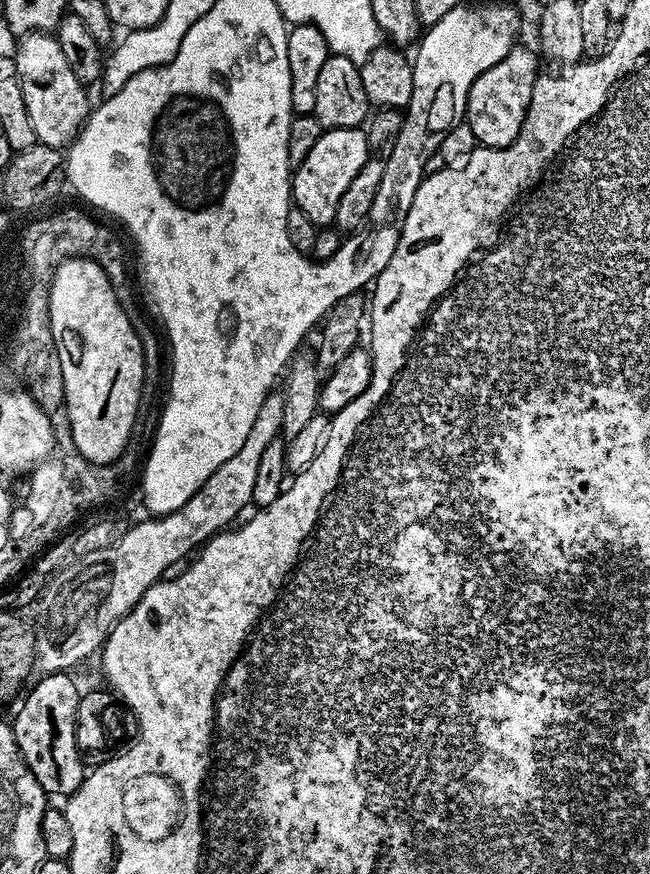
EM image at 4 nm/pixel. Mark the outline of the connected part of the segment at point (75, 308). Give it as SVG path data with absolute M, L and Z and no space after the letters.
M69 258L57 266L51 277L52 333L62 363L63 388L70 418L71 437L79 453L95 464L119 461L138 418L144 386L144 359L146 353L137 336L136 328L127 314L125 305L113 290L111 277L91 258Z

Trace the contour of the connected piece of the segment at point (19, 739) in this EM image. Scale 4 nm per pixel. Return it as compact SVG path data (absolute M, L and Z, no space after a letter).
M67 671L41 675L39 677L41 680L27 689L28 697L26 692L23 699L19 701L21 704L16 717L11 717L10 720L14 742L26 766L49 797L73 796L86 775L86 767L84 768L83 764L85 761L74 738L76 711L82 692L81 689L76 689L75 682L68 676L71 675Z

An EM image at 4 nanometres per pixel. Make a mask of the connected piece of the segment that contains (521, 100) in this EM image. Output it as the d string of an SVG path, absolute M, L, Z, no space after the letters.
M513 44L507 56L479 75L468 91L465 121L474 131L477 143L483 147L504 148L521 132L539 71L537 53L522 44Z

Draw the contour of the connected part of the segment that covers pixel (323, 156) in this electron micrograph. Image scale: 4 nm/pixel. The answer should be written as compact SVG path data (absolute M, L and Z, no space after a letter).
M363 127L329 128L321 131L318 142L310 149L310 154L301 164L295 165L291 173L292 200L295 207L310 218L317 226L328 226L335 221L338 198L346 191L346 186L354 182L354 174L362 170L370 155L368 133Z

